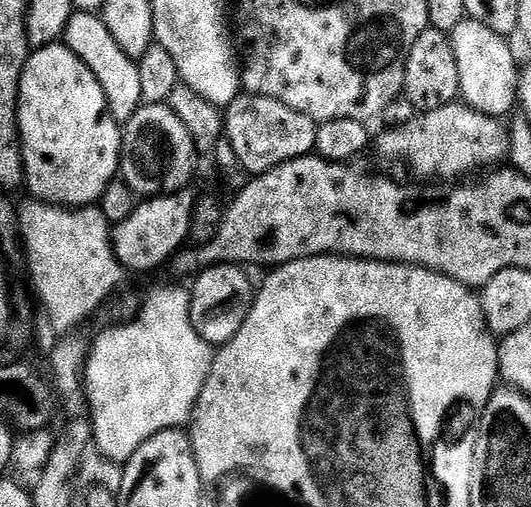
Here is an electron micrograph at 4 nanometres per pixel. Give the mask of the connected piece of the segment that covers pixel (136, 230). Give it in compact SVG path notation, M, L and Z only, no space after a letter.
M189 192L149 196L136 206L131 216L117 224L111 234L113 251L126 271L153 270L165 261L166 265L186 245L185 237L190 237L194 205L194 195Z

